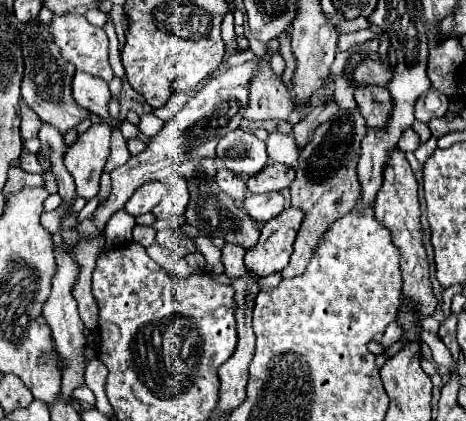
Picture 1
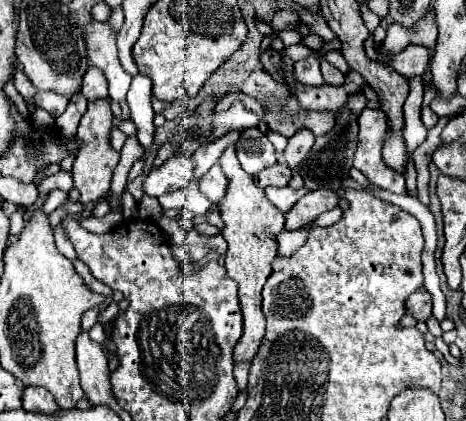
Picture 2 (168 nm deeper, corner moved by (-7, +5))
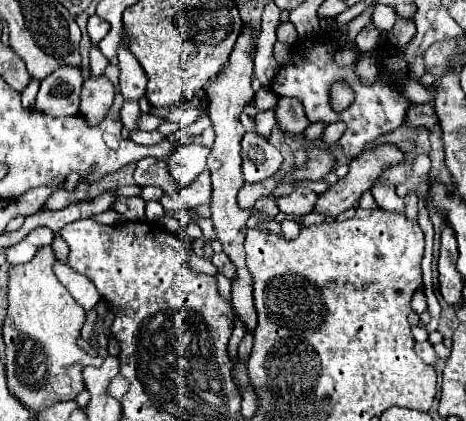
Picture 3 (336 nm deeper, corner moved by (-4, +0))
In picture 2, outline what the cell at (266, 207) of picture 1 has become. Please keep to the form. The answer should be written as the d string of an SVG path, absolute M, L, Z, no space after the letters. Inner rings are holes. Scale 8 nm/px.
M285 186L285 188L265 188L265 194L267 194L267 198L285 214L285 212L289 212L291 208L293 208L293 204L299 200L299 198L303 198L305 194L309 192L309 188L299 188L299 190L293 190L293 188L289 188L289 186Z

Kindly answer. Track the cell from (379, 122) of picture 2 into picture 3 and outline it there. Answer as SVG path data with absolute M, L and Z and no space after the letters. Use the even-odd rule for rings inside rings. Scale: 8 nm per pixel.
M374 181L370 191L378 207L388 209L388 211L404 211L404 199L398 199L394 185L384 185L382 181Z

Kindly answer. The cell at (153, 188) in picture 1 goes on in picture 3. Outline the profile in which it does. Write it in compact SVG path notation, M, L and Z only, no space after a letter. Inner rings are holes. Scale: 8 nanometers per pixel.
M178 145L172 157L168 159L168 173L178 183L180 189L190 185L204 169L208 149L204 145Z

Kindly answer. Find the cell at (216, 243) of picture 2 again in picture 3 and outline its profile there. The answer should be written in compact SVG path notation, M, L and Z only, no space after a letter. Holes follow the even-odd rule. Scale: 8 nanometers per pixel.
M214 253L212 263L218 267L218 271L224 271L224 273L230 273L232 271L232 277L228 277L228 279L234 279L234 265L226 257L226 253Z

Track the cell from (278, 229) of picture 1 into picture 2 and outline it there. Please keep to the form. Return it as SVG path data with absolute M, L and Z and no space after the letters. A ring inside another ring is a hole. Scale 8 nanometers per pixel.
M315 190L309 192L307 196L303 196L287 214L287 230L299 230L301 226L313 222L319 214L323 214L325 210L333 210L339 206L339 196L337 192L331 190Z

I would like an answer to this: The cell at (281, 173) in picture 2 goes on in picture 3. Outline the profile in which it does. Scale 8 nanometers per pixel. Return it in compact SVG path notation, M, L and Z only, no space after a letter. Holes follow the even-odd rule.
M270 177L270 179L264 179L260 183L244 183L244 187L240 189L238 193L238 203L246 209L246 207L252 207L252 203L260 197L266 197L266 195L272 195L274 187L276 187L276 179Z

